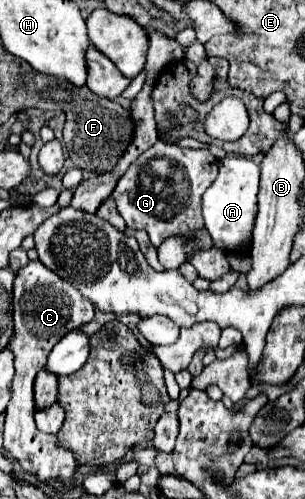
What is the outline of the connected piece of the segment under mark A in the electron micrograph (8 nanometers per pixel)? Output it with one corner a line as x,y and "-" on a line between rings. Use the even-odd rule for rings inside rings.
227,155
219,161
219,177
215,183
203,193
201,211
205,219
205,229
209,231
213,245
235,253
239,249
247,249
253,239
253,225
257,217
257,189
259,189
259,167
245,157

